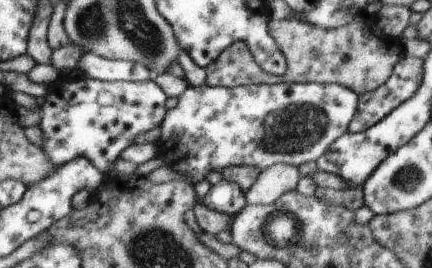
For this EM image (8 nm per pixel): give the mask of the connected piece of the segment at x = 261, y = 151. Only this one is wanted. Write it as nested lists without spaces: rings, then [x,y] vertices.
[[[190,83],[178,97],[178,104],[166,109],[157,139],[162,166],[186,176],[193,182],[205,179],[210,172],[221,172],[230,166],[254,166],[265,169],[273,164],[300,166],[318,160],[337,138],[347,132],[358,110],[358,97],[348,86],[318,83],[280,83],[276,85],[244,85],[234,88],[196,86]]]

